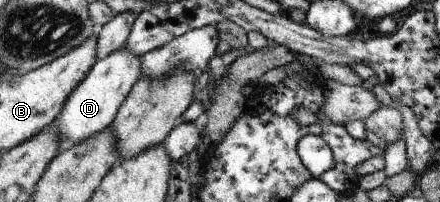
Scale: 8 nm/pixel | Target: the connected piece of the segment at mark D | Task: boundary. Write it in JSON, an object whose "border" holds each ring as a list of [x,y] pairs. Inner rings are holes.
{"border":[[[127,47],[114,50],[108,57],[102,58],[88,72],[88,76],[68,96],[64,108],[56,116],[53,124],[60,132],[60,146],[70,147],[96,135],[109,127],[115,120],[124,100],[131,94],[136,80],[141,77],[142,62],[140,55],[132,53]]]}

